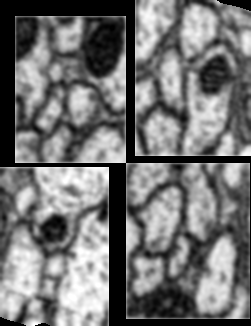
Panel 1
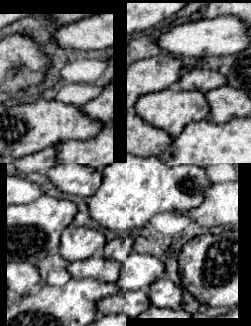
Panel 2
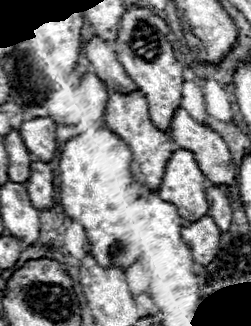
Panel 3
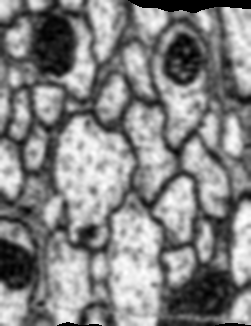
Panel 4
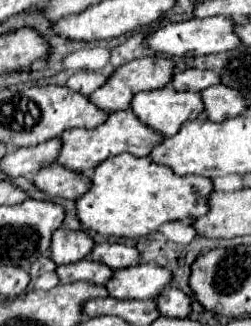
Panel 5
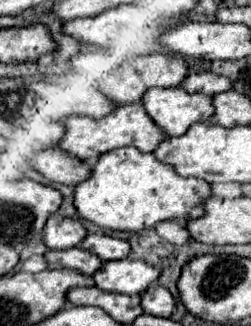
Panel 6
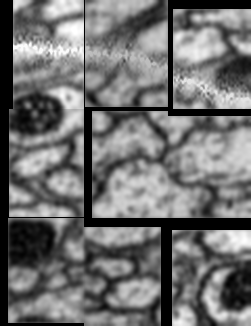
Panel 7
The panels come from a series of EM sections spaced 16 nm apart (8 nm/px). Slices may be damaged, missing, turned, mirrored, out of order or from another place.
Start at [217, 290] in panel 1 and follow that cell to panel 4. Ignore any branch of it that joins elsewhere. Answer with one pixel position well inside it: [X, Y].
[246, 265]

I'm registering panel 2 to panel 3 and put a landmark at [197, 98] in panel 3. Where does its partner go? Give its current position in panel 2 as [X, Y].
[74, 90]

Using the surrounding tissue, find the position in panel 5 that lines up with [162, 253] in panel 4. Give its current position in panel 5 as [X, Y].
[213, 120]

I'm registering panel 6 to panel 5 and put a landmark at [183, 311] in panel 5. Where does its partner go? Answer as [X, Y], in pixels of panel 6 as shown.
[168, 311]

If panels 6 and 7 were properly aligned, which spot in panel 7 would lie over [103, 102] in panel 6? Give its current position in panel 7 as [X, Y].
[108, 117]

